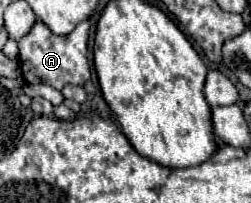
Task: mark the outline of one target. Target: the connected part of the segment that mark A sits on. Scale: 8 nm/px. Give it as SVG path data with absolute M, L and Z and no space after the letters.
M37 21L31 31L19 41L19 61L21 73L27 83L45 83L55 89L63 89L67 83L85 85L89 81L91 69L87 61L87 41L89 41L89 21L79 23L69 35L53 35L43 21Z

